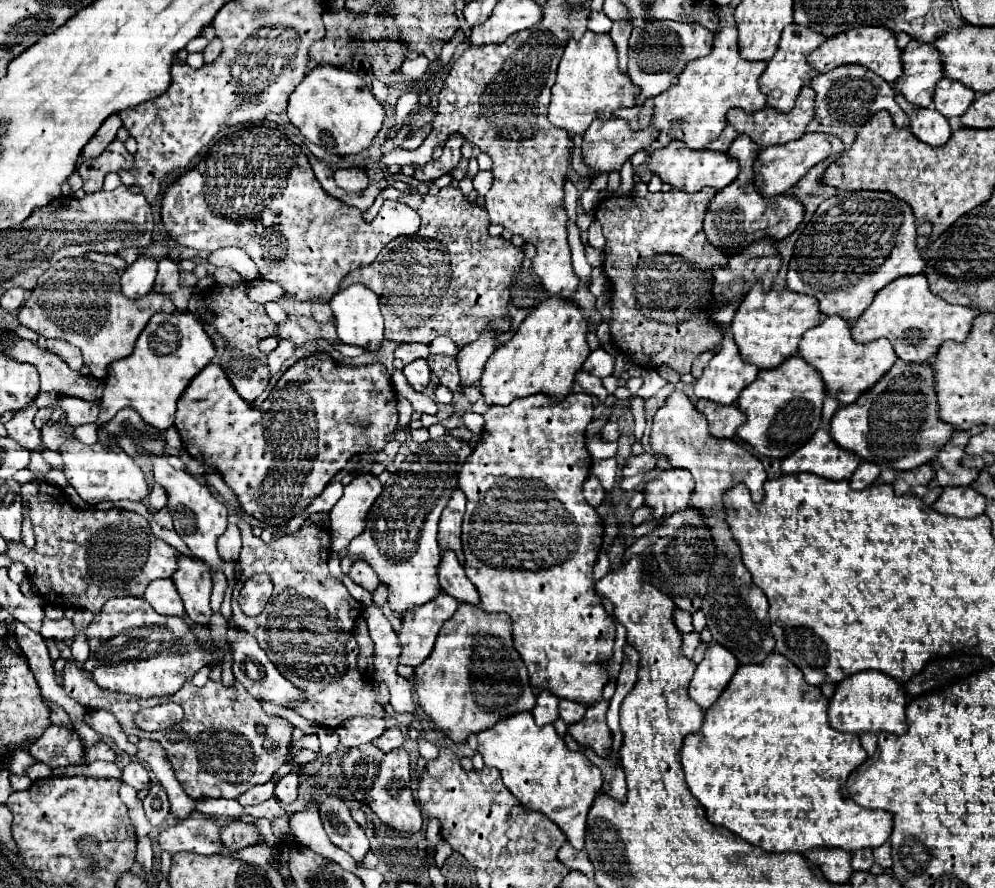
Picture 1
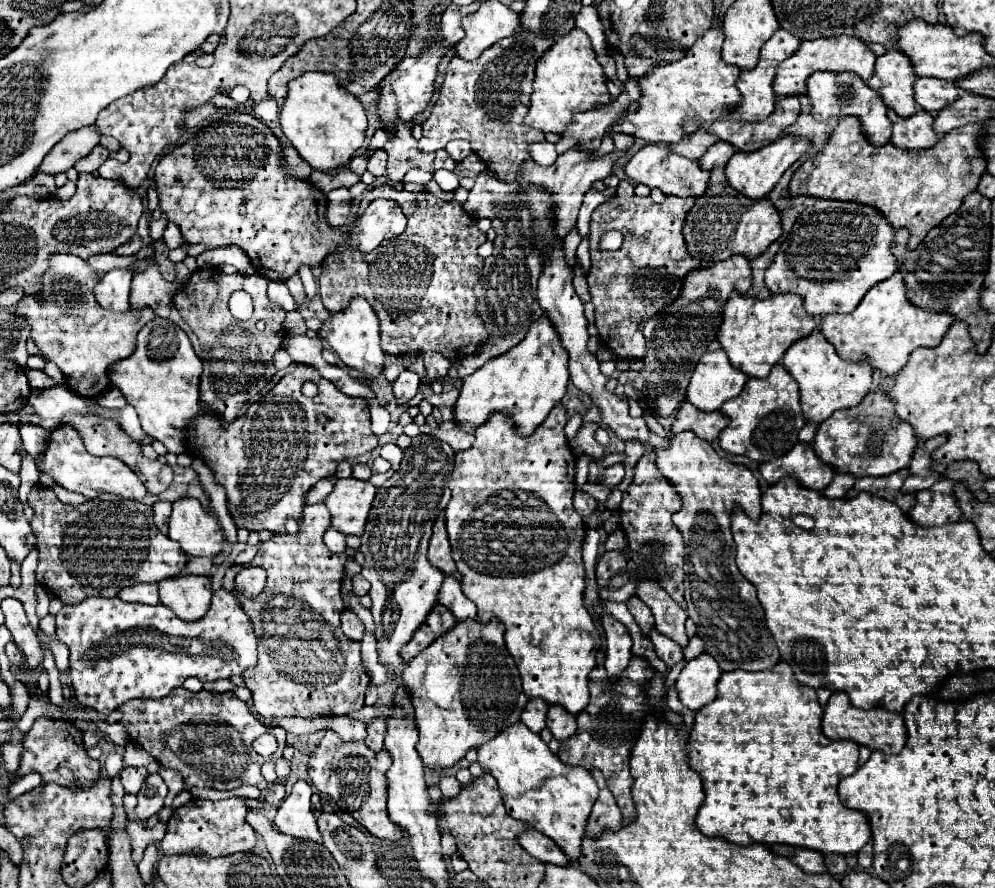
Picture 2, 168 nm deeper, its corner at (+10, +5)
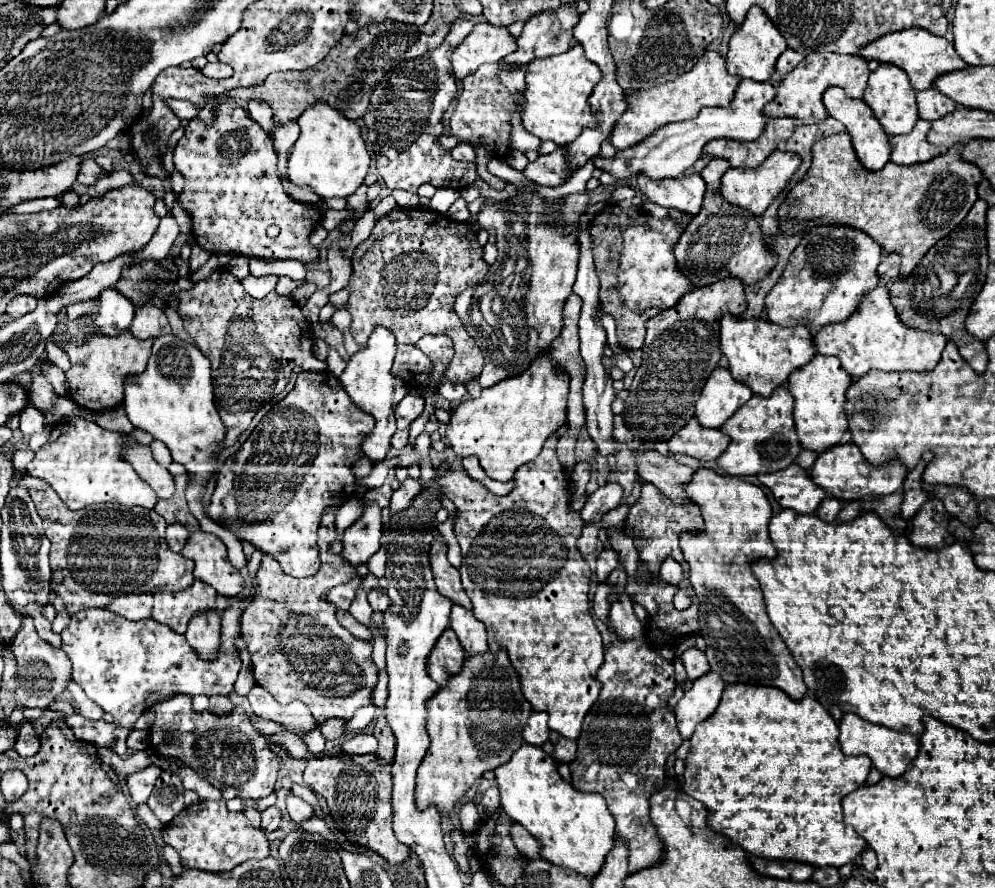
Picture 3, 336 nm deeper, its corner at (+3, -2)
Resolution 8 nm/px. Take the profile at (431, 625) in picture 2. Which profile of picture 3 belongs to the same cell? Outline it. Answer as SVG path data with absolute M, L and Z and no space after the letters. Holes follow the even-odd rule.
M449 627L441 633L435 647L431 649L427 657L427 673L433 681L443 685L447 681L447 675L459 673L459 667L463 665L465 651L455 635L455 631Z

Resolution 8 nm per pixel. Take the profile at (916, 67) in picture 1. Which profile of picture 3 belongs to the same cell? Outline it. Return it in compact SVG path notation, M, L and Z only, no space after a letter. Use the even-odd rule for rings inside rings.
M881 63L869 77L863 101L873 109L875 117L879 119L879 123L883 125L883 129L889 135L905 135L915 127L915 123L919 119L915 93L917 91L911 87L911 81L909 81L909 77L905 75L903 69L893 67L889 63Z

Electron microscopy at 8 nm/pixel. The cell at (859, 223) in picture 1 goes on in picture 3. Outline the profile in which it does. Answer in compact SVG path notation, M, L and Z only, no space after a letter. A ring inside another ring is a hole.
M831 223L809 229L765 299L767 319L785 327L801 323L809 329L849 319L857 311L861 299L881 283L877 265L883 253L883 247L875 243L873 237L851 225Z

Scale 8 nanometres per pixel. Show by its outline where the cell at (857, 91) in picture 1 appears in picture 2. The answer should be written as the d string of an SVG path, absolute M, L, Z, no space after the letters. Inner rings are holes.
M816 72L808 78L808 96L812 100L812 116L816 120L858 116L862 122L862 132L866 140L874 146L884 146L892 136L892 124L886 116L886 106L882 98L864 84L858 76L850 72Z

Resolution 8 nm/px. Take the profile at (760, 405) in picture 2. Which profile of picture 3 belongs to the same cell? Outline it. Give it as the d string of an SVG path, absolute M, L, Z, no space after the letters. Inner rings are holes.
M785 385L773 391L771 397L753 395L721 427L723 433L731 437L731 443L723 451L723 455L717 459L719 467L725 473L733 473L733 475L773 473L773 471L781 471L789 467L801 451L801 443L797 439L795 421L793 421L793 407L795 407L795 397Z

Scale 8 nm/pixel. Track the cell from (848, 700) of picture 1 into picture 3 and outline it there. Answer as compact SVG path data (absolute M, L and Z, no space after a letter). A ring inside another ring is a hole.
M845 713L839 721L839 745L845 755L867 755L873 761L873 767L877 767L887 777L899 777L907 769L907 765L915 759L919 751L919 737L911 733L899 733L875 723L867 723L859 719L855 713Z

